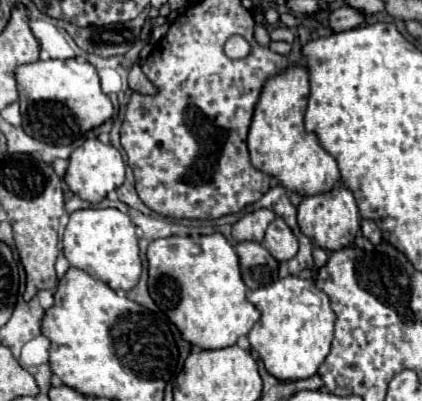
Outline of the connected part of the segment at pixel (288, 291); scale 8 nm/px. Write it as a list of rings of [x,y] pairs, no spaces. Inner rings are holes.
[[[289,275],[263,289],[249,291],[247,299],[261,313],[261,319],[253,325],[247,339],[259,353],[267,373],[279,381],[313,377],[319,365],[329,355],[333,341],[335,313],[329,305],[329,297],[321,289],[317,289],[313,281]]]

